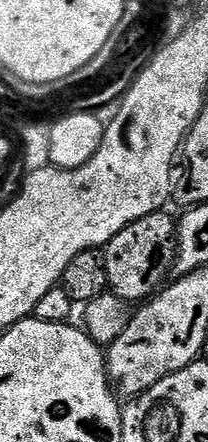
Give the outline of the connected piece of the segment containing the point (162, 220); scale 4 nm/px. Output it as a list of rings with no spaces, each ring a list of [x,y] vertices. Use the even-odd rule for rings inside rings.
[[[168,211],[151,213],[118,231],[102,252],[106,259],[108,288],[125,303],[143,303],[169,280],[176,263],[177,218]]]

